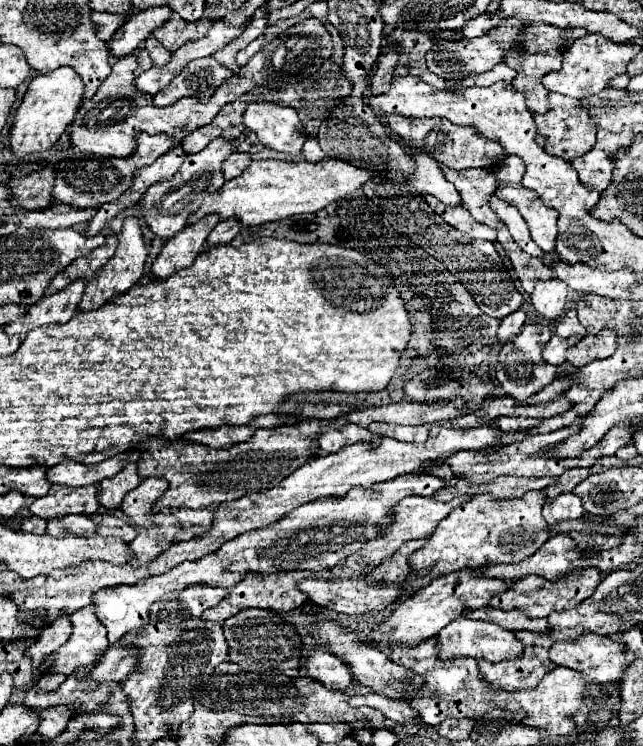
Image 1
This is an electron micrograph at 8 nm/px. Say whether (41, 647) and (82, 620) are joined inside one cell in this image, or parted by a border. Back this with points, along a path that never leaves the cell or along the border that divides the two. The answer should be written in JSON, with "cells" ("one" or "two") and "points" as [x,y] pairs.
{"cells":"two","points":[[37,669],[50,654],[53,654],[62,644],[65,644],[72,635],[69,615]]}

